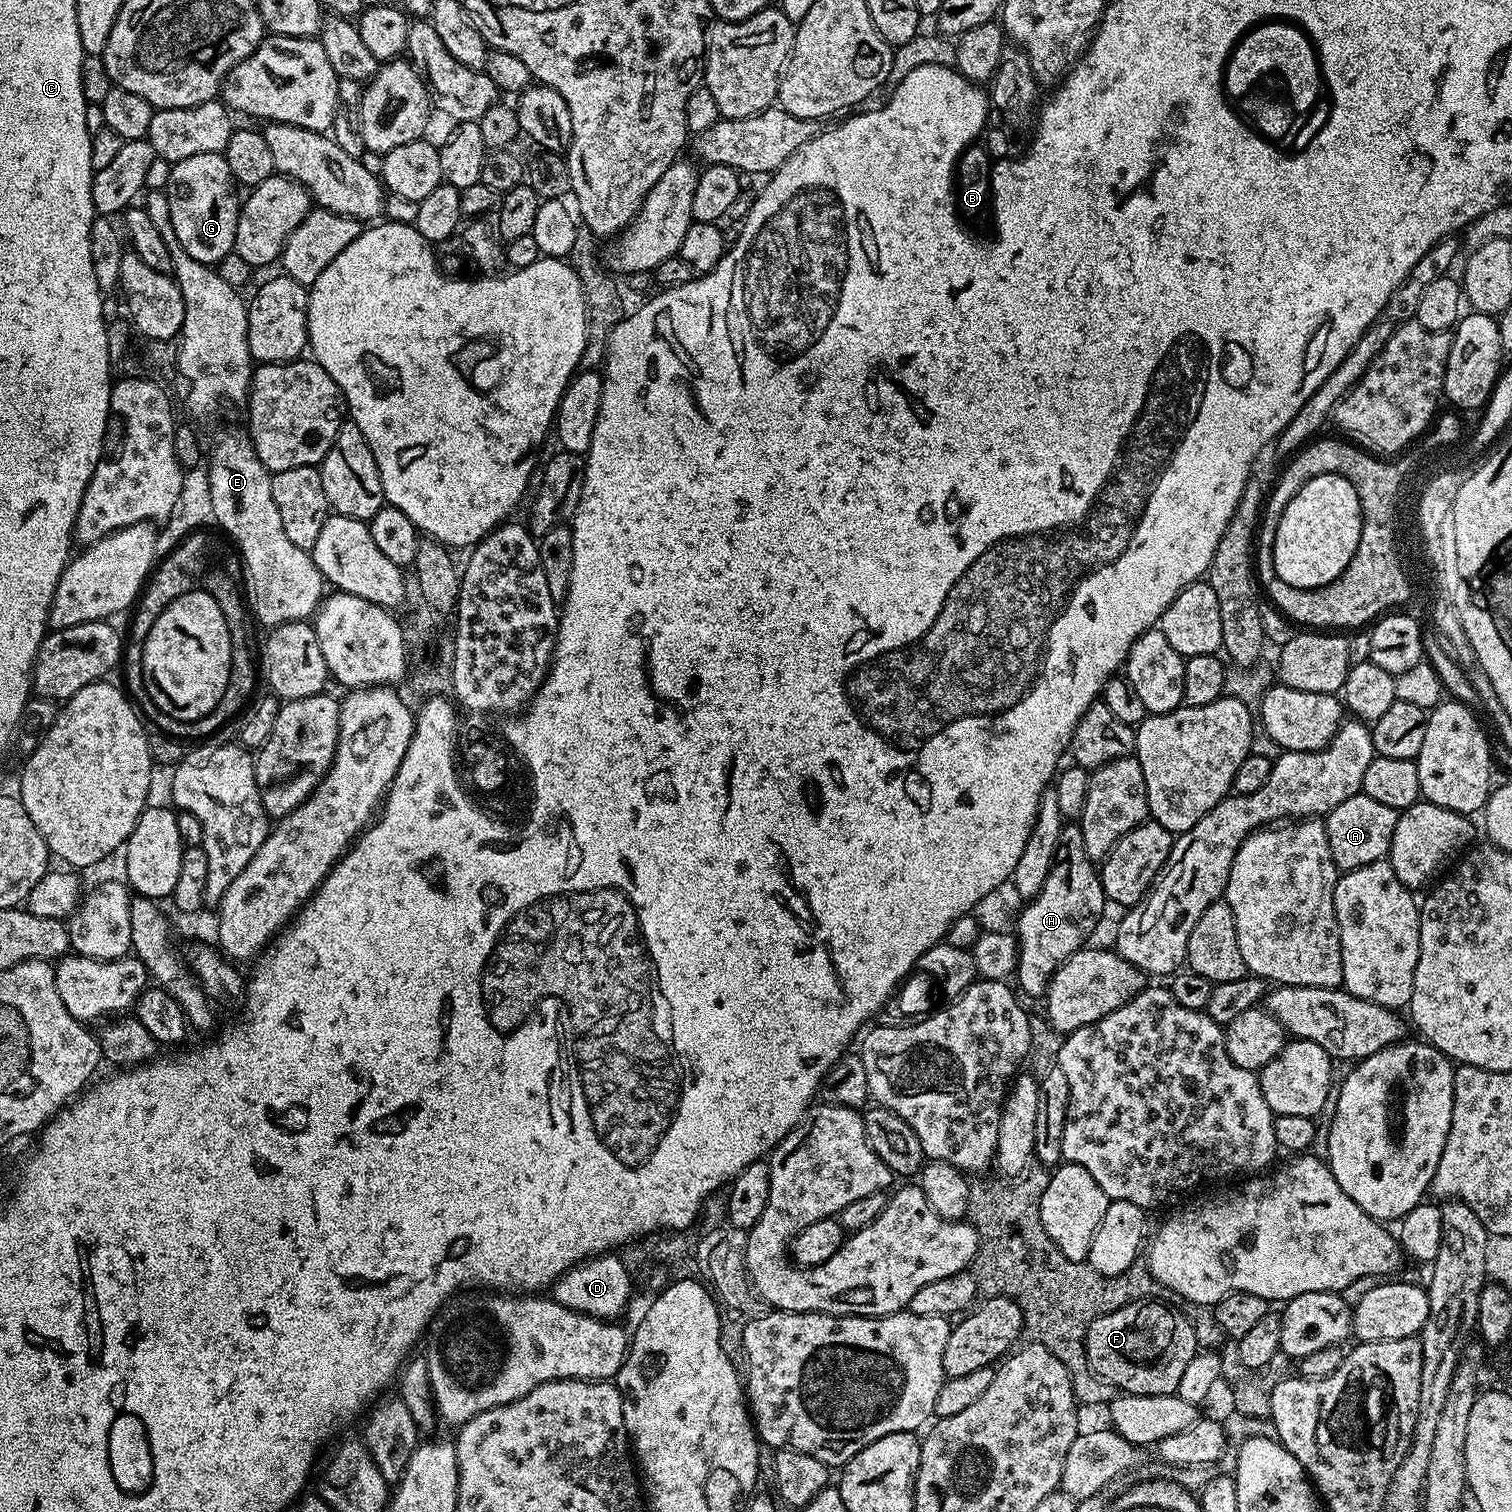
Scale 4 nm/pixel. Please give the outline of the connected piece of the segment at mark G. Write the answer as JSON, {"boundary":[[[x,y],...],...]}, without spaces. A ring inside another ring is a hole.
{"boundary":[[[223,152],[198,153],[173,163],[166,191],[170,202],[170,222],[174,222],[174,234],[178,234],[178,242],[182,250],[186,250],[186,254],[190,254],[190,258],[198,262],[209,266],[219,265],[220,260],[226,258],[226,254],[230,254],[235,249],[236,227],[241,206],[238,196],[236,200],[238,185],[232,179],[230,166],[226,166]]]}

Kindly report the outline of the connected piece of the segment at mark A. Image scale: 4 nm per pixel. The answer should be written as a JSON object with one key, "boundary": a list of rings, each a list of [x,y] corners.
{"boundary":[[[1363,794],[1346,798],[1342,806],[1334,806],[1334,810],[1328,813],[1324,820],[1324,825],[1326,838],[1330,842],[1330,854],[1334,858],[1337,869],[1349,872],[1375,860],[1385,859],[1399,817],[1400,812],[1397,809],[1382,806],[1382,802],[1374,802],[1374,798]]]}

